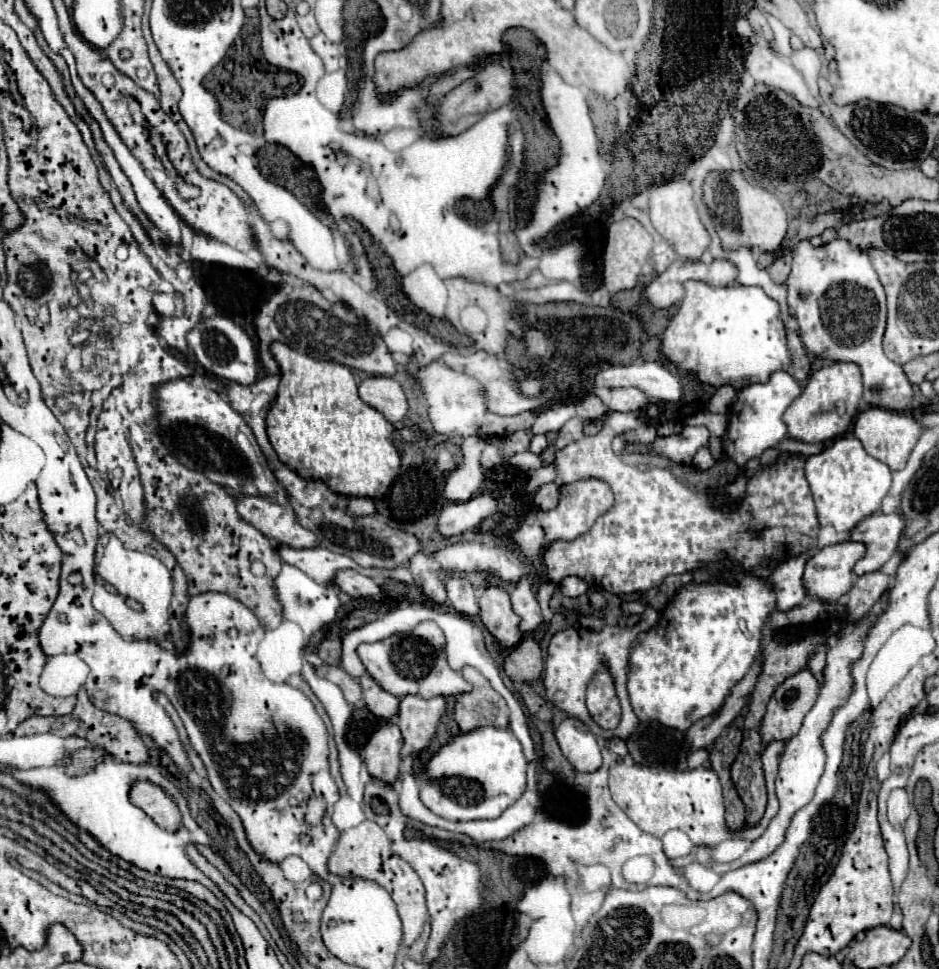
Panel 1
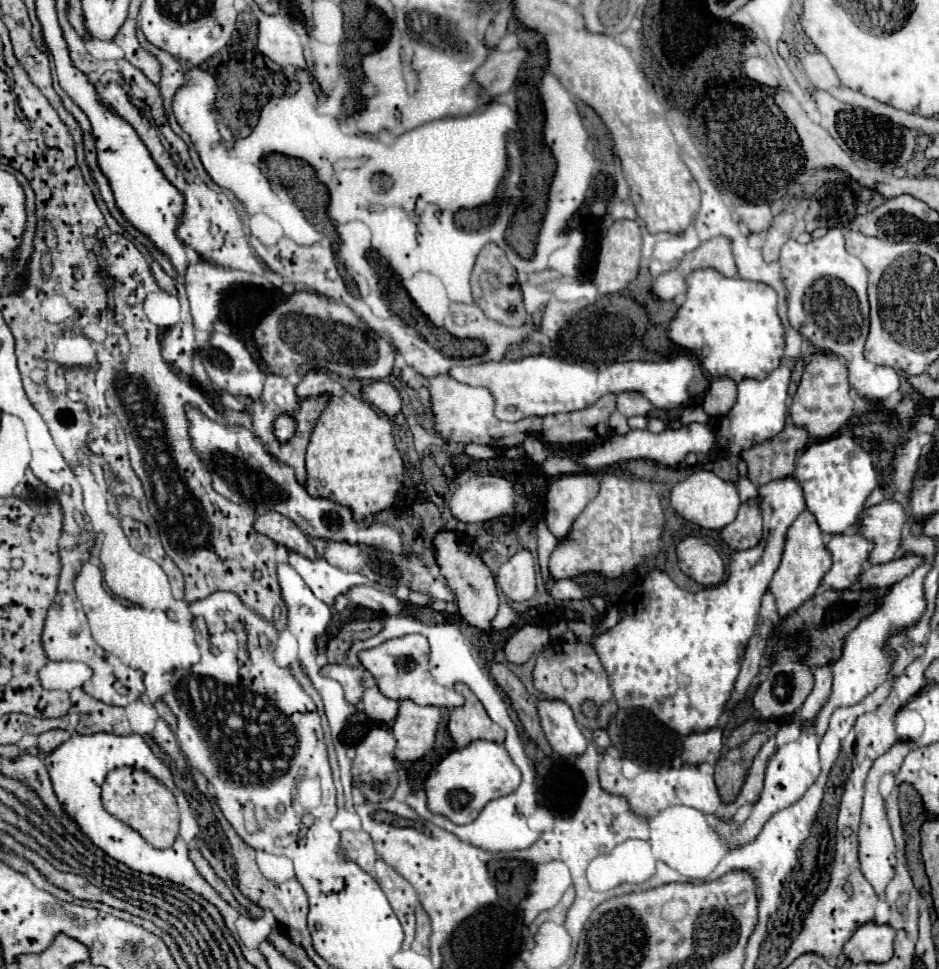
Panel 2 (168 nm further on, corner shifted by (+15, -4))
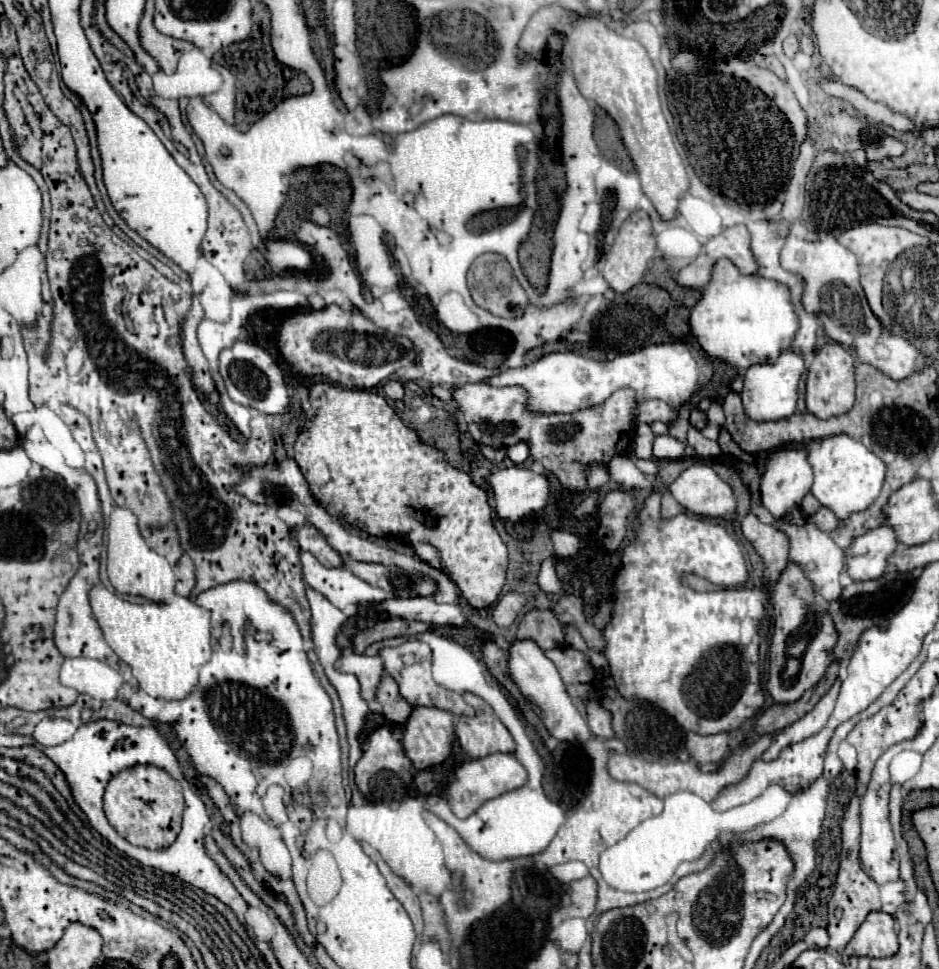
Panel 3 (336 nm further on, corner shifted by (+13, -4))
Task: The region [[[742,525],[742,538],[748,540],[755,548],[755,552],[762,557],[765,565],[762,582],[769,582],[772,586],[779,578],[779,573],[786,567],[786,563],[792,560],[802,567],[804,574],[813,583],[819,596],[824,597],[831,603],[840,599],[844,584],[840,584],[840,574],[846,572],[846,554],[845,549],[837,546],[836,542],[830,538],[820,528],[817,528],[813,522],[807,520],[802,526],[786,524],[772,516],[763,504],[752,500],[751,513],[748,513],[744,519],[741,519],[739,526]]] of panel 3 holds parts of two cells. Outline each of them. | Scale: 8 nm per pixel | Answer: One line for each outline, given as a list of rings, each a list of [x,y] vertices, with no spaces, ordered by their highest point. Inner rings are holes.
[[[752,500],[751,503],[751,513],[754,513],[761,522],[777,525],[779,529],[782,529],[783,533],[787,534],[790,542],[789,559],[802,567],[804,574],[813,583],[819,596],[824,597],[829,603],[840,599],[844,587],[843,582],[840,584],[840,574],[844,576],[846,572],[846,554],[845,549],[837,546],[836,542],[830,538],[829,533],[820,530],[809,520],[802,526],[786,524],[781,520],[777,520],[764,508],[763,504],[755,500]]]
[[[748,513],[741,519],[742,538],[748,540],[755,552],[762,557],[765,565],[762,582],[772,586],[779,578],[779,573],[786,567],[789,559],[790,542],[786,533],[777,525],[766,524],[754,515]]]

